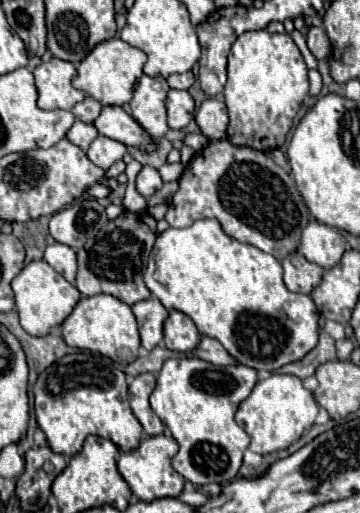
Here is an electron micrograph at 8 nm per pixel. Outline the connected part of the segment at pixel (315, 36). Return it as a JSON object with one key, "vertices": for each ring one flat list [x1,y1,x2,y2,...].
{"vertices":[[311,26,309,32,307,32,307,46,309,46,311,54,313,54,317,60,327,58,327,54,329,54,329,40,327,40,325,28,315,28,315,26]]}

